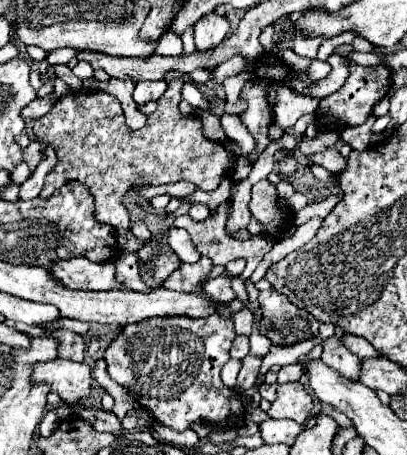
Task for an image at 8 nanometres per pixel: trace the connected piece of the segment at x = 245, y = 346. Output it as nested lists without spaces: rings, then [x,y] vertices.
[[[237,336],[233,340],[233,348],[231,348],[231,356],[237,358],[237,360],[243,360],[249,352],[249,340],[245,336]]]

